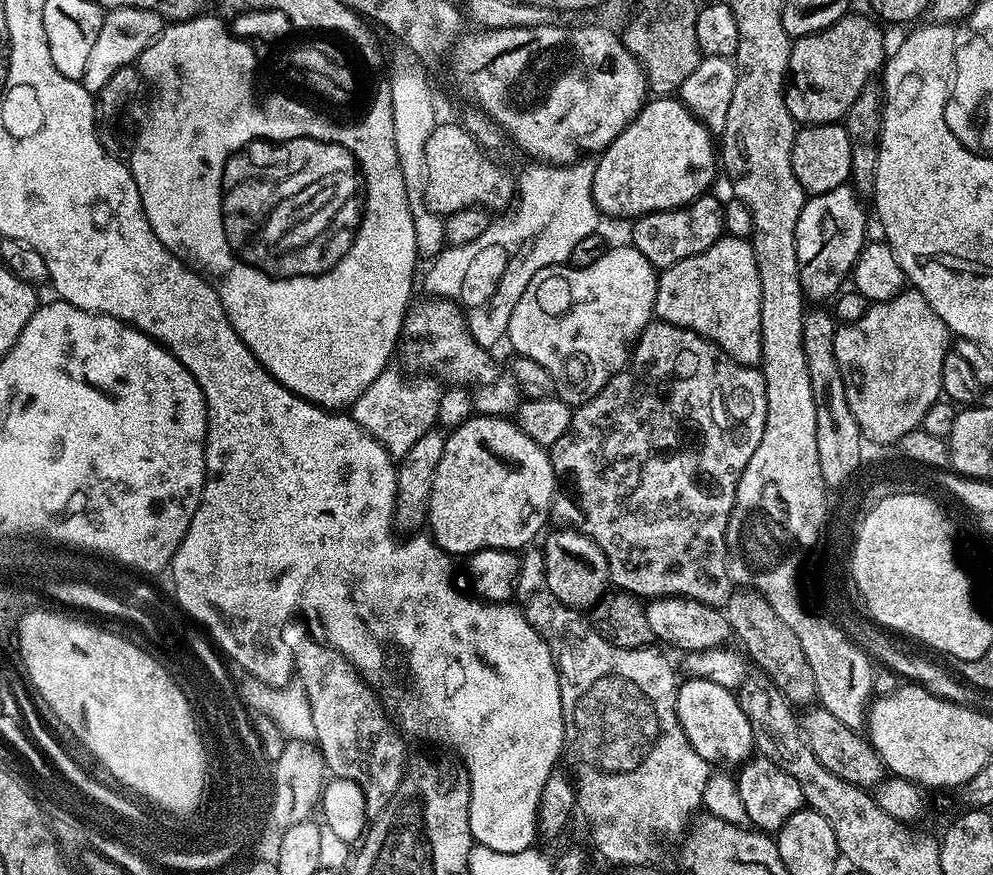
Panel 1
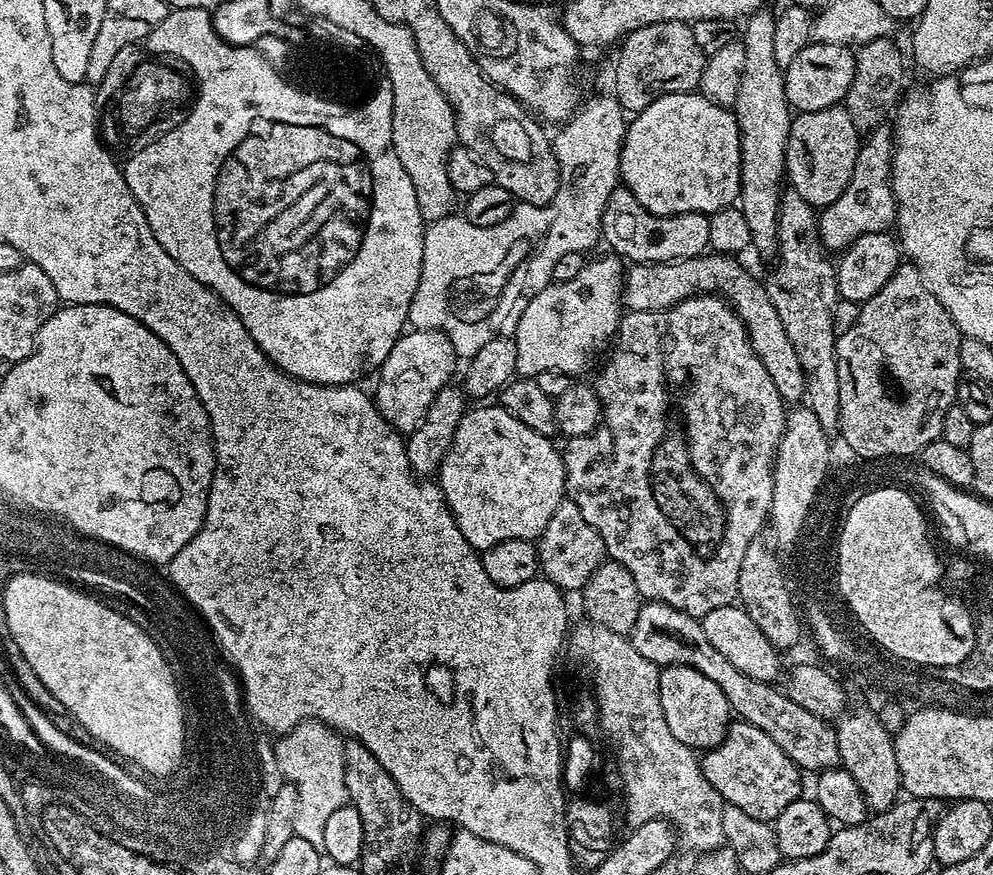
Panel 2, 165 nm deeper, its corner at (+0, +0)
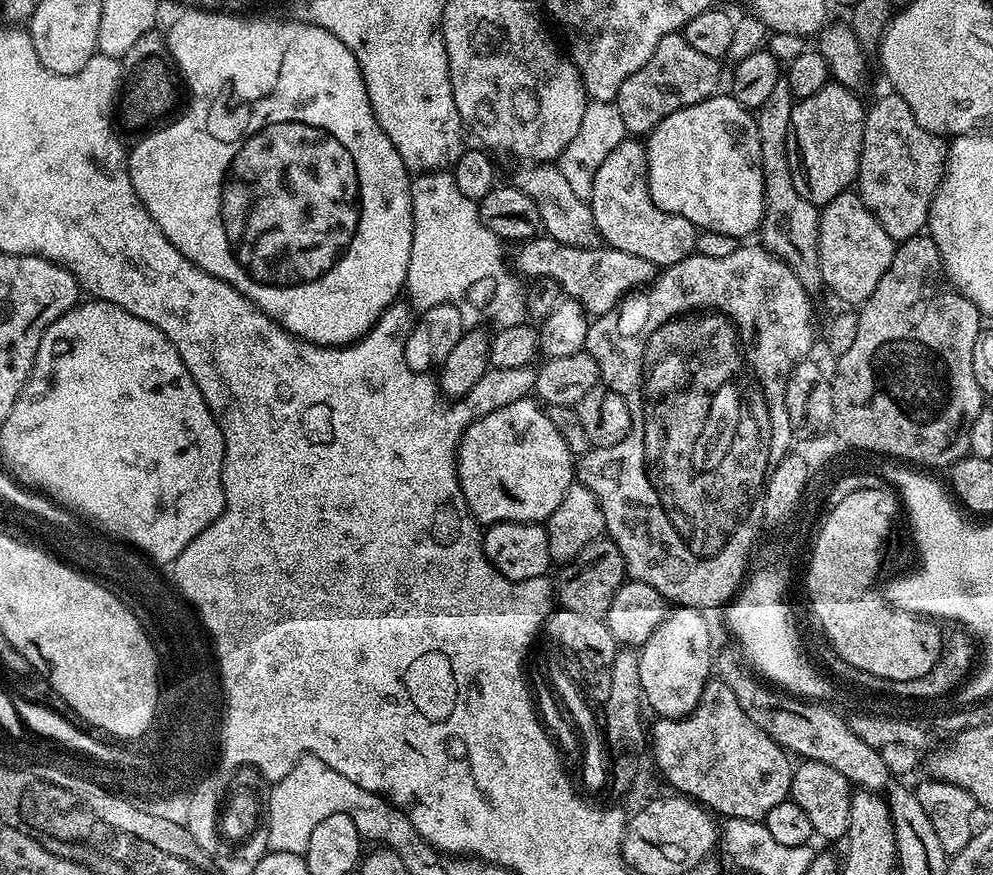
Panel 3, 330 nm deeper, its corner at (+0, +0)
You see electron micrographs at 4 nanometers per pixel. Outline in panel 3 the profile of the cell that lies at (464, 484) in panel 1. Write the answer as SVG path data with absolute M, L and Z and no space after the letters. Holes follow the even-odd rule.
M525 398L483 413L466 429L456 449L456 477L460 480L467 511L481 525L502 522L538 524L547 521L548 516L558 510L562 494L566 494L573 484L574 457L566 438L558 434L558 426L550 422L547 411L535 399Z

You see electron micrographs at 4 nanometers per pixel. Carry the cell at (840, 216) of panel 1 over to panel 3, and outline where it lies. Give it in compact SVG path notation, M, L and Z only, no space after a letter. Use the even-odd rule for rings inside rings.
M886 92L865 113L863 142L860 151L860 170L858 173L858 195L862 202L882 222L882 230L897 242L921 235L928 222L928 207L944 178L948 162L948 144L943 137L930 134L914 119L909 106L900 95Z

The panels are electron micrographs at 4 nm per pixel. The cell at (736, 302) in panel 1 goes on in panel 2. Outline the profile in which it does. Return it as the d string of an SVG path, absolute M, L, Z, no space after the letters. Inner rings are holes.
M701 254L685 260L671 260L670 262L658 262L657 264L632 264L624 273L622 281L622 304L630 312L657 312L666 310L683 300L689 300L691 296L711 294L727 300L736 311L736 316L744 324L748 331L748 341L754 346L754 354L762 358L762 366L774 378L774 386L778 386L778 394L782 397L785 405L796 406L805 399L804 374L802 362L798 362L798 350L794 350L790 337L786 335L786 329L782 326L782 318L778 318L778 310L774 310L774 302L770 302L767 287L760 284L740 265L739 259L719 254Z

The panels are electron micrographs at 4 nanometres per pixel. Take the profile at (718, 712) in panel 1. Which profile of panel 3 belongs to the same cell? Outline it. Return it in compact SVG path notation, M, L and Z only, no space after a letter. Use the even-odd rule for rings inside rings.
M673 607L639 649L640 690L647 707L649 704L657 717L679 720L691 715L700 704L704 688L714 672L712 632L704 616L698 608Z

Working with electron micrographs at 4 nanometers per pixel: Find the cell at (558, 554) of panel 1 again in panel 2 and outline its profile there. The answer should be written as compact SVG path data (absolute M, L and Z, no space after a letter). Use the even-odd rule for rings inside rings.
M567 498L560 501L558 510L554 510L550 522L546 522L546 530L542 530L538 537L538 547L543 579L556 584L568 594L579 593L594 574L594 570L598 570L598 566L606 559L604 543L598 530L594 530L594 526L586 522L582 510L578 510L578 506L574 506L574 502Z

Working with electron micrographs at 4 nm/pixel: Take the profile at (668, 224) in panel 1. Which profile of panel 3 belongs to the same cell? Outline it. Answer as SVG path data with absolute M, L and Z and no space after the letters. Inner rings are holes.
M625 138L610 150L594 174L590 203L601 241L622 254L646 258L646 262L665 269L696 252L698 229L686 218L654 206L648 189L648 150L639 139Z

